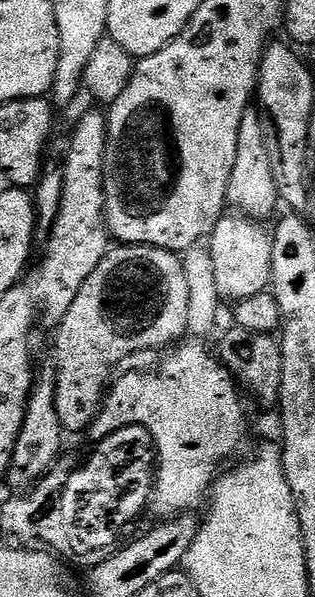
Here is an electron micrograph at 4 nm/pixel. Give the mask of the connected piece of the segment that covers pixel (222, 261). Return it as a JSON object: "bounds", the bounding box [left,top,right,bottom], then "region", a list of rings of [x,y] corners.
{"bounds":[208,213,274,300],"region":[[[241,213],[223,214],[222,220],[214,226],[214,232],[208,237],[216,286],[223,300],[247,299],[270,287],[272,273],[272,245],[274,236],[266,231],[261,222]]]}

